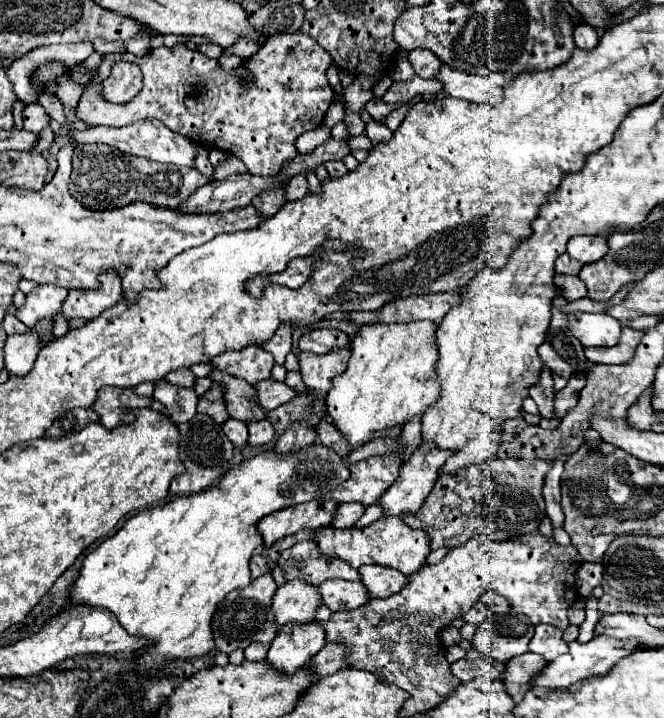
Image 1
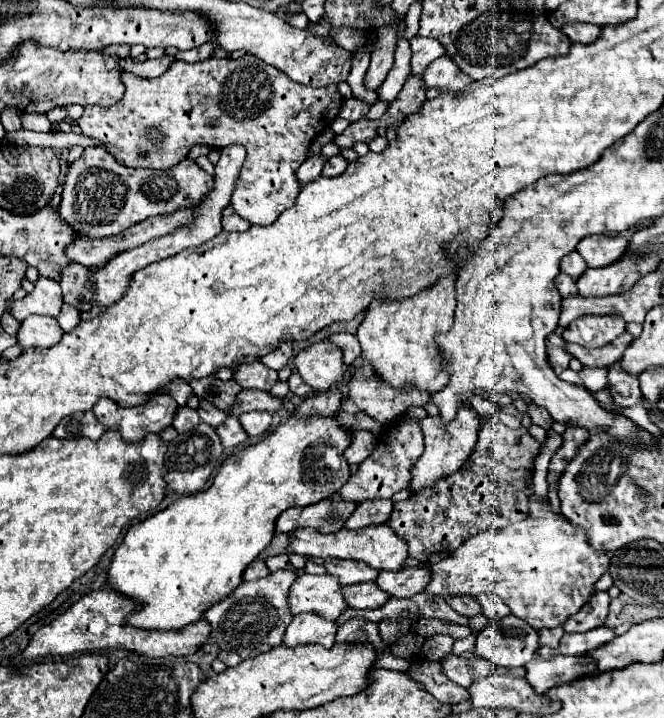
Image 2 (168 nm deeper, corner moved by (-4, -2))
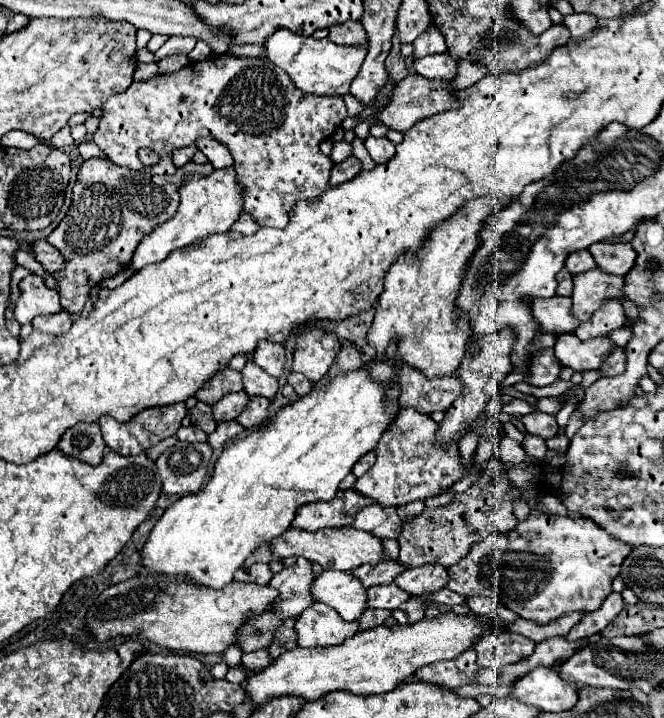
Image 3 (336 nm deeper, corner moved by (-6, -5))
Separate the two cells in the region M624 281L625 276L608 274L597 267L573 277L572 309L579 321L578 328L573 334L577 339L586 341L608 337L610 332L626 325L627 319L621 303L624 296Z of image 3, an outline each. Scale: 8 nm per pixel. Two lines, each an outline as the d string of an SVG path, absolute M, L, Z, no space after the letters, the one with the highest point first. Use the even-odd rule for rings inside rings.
M599 268L588 270L573 277L572 291L573 314L583 323L606 302L606 300L623 300L625 276L602 272Z
M606 300L592 317L583 323L579 323L576 331L573 332L577 339L586 341L608 337L608 334L626 325L626 316L622 303L619 300Z

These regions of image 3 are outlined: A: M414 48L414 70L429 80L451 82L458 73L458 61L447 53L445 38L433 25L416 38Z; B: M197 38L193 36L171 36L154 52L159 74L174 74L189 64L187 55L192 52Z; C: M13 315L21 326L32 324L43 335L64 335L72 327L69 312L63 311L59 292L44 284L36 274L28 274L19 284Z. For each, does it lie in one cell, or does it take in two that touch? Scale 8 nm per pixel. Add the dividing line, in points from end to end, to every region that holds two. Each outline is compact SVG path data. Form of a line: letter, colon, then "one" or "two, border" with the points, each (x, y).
A: two, border (446, 52), (424, 55), (414, 59)
B: two, border (186, 56), (183, 54), (171, 54), (162, 57), (157, 62)
C: two, border (63, 311), (58, 311), (51, 315), (36, 315), (31, 320), (31, 323)

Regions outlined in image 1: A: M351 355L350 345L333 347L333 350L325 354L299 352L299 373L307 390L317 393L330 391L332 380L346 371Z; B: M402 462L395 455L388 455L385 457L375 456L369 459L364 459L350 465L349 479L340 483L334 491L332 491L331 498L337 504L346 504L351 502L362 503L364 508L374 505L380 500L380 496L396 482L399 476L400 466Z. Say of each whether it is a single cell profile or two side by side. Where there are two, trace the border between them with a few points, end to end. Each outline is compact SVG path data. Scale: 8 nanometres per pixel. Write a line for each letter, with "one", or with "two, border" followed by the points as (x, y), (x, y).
A: one
B: one

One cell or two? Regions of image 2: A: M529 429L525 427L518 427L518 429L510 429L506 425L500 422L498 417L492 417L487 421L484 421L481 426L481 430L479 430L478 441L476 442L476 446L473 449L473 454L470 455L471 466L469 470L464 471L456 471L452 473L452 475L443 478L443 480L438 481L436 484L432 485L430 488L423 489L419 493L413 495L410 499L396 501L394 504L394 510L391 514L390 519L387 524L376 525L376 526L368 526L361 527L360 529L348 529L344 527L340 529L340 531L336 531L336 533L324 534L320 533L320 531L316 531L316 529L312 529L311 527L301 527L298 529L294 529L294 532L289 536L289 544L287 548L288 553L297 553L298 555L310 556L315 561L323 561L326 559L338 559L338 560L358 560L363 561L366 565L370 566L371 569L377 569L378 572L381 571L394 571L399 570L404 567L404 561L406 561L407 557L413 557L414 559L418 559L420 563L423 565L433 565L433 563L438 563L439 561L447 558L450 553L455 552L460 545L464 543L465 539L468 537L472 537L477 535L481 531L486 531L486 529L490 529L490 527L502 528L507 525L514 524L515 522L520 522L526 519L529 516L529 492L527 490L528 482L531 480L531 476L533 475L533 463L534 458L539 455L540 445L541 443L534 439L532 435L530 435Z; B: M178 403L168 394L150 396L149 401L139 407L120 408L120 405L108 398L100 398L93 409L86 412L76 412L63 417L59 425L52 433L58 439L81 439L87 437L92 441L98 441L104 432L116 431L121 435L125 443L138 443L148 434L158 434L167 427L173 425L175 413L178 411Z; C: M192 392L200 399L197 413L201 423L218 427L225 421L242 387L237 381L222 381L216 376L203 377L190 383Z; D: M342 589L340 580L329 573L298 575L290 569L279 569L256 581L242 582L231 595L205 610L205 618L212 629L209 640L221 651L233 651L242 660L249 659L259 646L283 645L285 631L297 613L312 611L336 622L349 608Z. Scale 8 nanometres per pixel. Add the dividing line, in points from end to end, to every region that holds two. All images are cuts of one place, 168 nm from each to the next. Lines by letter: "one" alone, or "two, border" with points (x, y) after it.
A: two, border (386, 524), (405, 542), (409, 556)
B: two, border (91, 409), (93, 415), (106, 430)
C: two, border (200, 400), (202, 398), (208, 400), (226, 414)
D: two, border (298, 575), (288, 592), (288, 604), (293, 614)

